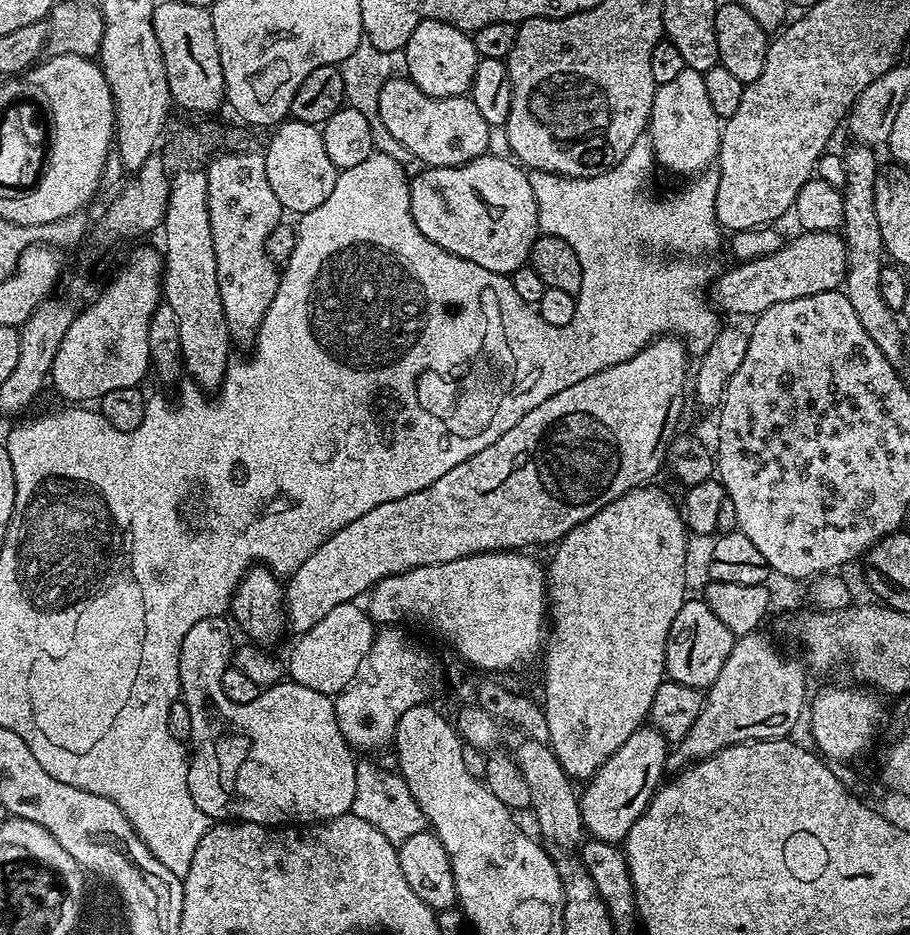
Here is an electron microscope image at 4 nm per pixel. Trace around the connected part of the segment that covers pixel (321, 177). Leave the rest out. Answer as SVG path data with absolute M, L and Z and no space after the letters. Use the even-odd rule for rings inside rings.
M288 118L275 125L272 134L263 154L266 178L270 178L270 186L281 209L285 213L303 214L314 210L314 206L322 206L322 202L330 198L330 190L334 190L338 169L326 155L326 142L322 142L321 129L317 125Z

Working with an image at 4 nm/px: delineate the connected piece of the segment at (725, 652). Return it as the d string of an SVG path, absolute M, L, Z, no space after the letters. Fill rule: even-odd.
M685 599L682 610L678 610L678 618L674 618L674 626L670 626L670 634L666 642L664 655L664 671L667 679L678 682L682 686L706 690L718 678L726 658L730 658L732 631L724 625L710 610L703 599Z

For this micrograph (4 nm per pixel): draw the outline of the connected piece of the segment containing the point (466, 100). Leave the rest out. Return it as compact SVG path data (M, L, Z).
M396 74L381 88L378 114L387 130L416 156L421 165L430 168L458 166L488 152L490 125L482 118L478 106L474 106L471 95L434 98L422 94L411 80Z

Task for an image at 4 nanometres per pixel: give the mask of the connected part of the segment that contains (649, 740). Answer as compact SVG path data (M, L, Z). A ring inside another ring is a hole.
M641 726L602 762L591 780L583 785L584 792L582 788L579 793L580 814L589 837L614 845L628 839L634 822L638 822L665 779L669 751L669 741L657 728Z

